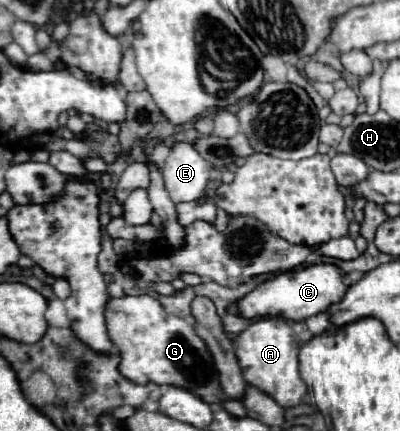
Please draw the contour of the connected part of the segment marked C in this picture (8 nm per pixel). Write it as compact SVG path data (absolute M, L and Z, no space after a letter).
M333 263L309 265L295 271L285 271L275 275L271 281L257 285L251 293L247 293L237 305L239 315L253 317L283 317L289 321L305 321L315 313L327 311L333 303L339 303L347 293L347 285L343 283L343 273Z

